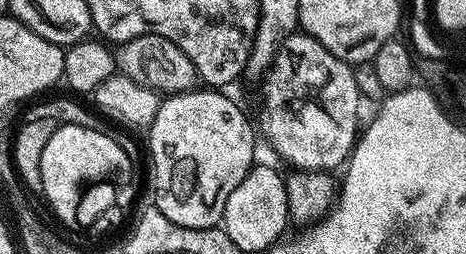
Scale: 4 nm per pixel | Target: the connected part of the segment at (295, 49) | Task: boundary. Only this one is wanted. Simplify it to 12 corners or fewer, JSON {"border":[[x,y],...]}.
{"border":[[305,33],[264,76],[262,127],[301,171],[354,150],[354,67]]}

